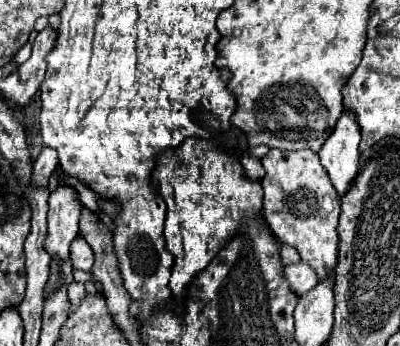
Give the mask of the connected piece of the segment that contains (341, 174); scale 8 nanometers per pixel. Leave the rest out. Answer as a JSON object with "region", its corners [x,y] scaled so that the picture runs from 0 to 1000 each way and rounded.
{"region":[[[858,327],[838,379],[798,436],[803,477],[813,483],[848,569],[868,558],[898,500],[898,408],[903,384],[883,327]]]}

